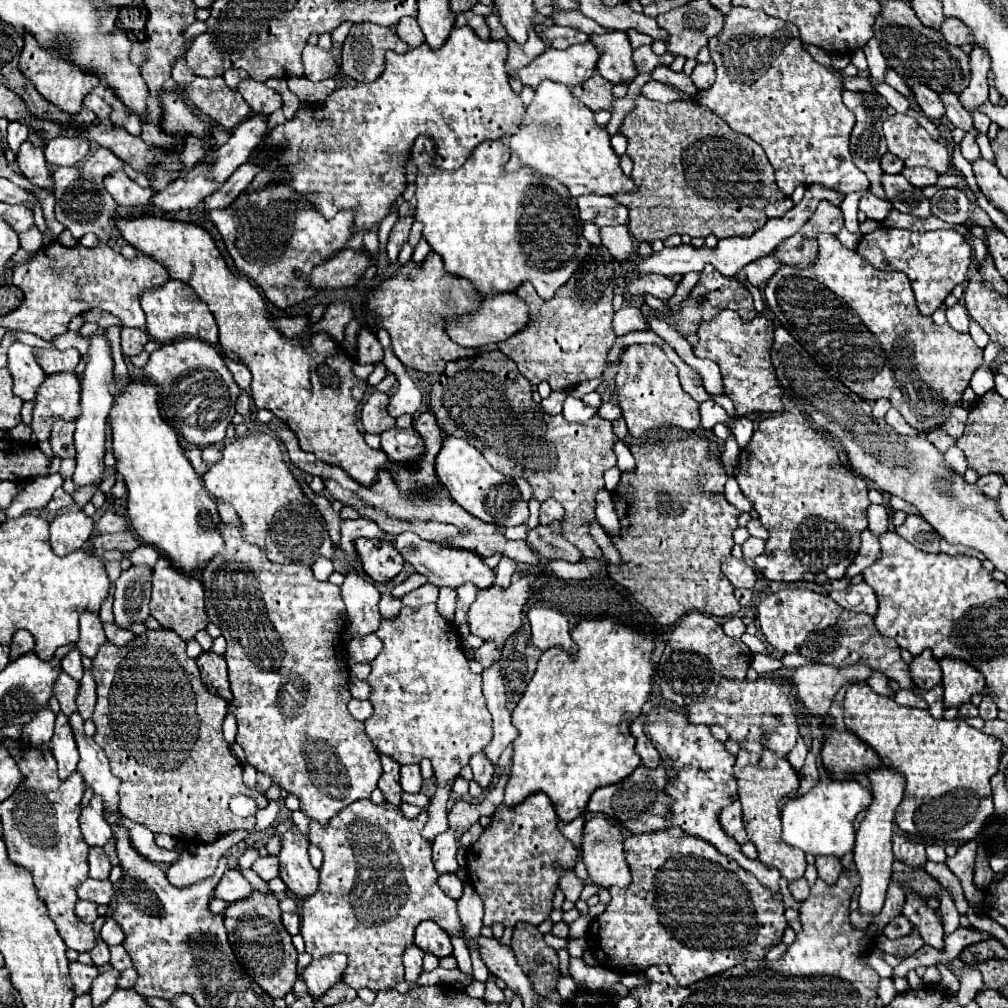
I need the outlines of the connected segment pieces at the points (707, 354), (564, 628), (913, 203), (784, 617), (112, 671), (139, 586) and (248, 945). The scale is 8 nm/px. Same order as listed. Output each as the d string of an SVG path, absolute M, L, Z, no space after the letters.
M722 310L710 322L704 322L698 330L698 346L694 354L698 358L714 360L722 370L726 396L734 402L736 414L746 416L750 412L782 412L782 388L776 380L774 366L770 362L774 324L764 316L756 316L752 322L742 322L738 312Z
M532 608L528 612L530 628L532 628L532 644L540 650L548 650L552 646L564 648L568 654L576 654L576 644L570 638L570 626L564 614L552 608Z
M882 174L882 186L886 198L890 198L892 206L904 214L912 214L918 218L930 216L930 200L922 196L922 190L906 182L902 174Z
M808 588L778 590L758 606L758 624L764 638L780 652L800 652L808 662L834 666L864 664L896 680L900 688L912 688L908 664L900 658L900 646L894 642L894 638L882 636L876 630L872 616L850 612L836 604L828 594L820 594Z
M148 630L146 634L136 636L134 640L130 640L122 648L106 642L106 646L102 646L102 650L98 650L96 658L92 660L92 668L94 668L96 682L98 682L98 704L96 704L96 710L94 710L94 716L92 716L92 720L96 724L94 740L102 746L102 750L106 750L106 756L110 758L110 766L114 768L114 776L118 776L122 780L122 798L120 798L122 816L126 816L132 822L138 822L140 826L146 826L154 834L164 832L164 834L174 836L176 840L182 840L182 836L184 836L182 842L198 838L198 844L216 842L220 836L224 836L228 832L234 832L234 830L252 830L254 824L256 824L256 818L254 818L256 811L266 808L268 800L266 800L266 796L262 796L254 790L248 790L244 786L244 782L242 782L242 764L234 758L234 754L230 754L230 744L222 736L222 720L228 712L228 702L214 696L212 692L208 692L208 688L204 686L204 682L200 678L196 660L188 658L188 654L186 654L186 642L170 630Z
M132 566L114 582L114 618L118 628L130 630L134 624L142 624L146 618L150 618L150 580L152 572L148 566Z
M254 892L254 898L248 898L246 902L234 902L226 908L224 924L228 930L230 946L252 980L272 998L284 998L296 982L298 952L292 944L292 936L280 922L278 898Z

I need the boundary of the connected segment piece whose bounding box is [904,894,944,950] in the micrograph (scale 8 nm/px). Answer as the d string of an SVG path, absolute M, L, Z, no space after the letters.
M910 894L910 898L906 898L904 914L906 914L906 918L910 918L910 922L916 926L918 934L922 936L922 940L928 946L932 946L936 950L944 950L942 924L938 920L936 912L926 906L926 900L914 898L914 894Z

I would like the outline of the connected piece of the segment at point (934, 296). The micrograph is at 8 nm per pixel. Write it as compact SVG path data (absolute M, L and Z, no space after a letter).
M876 228L864 234L858 244L858 254L866 258L874 268L884 272L904 272L916 294L916 306L924 316L930 316L958 282L964 282L972 262L972 246L956 230L934 232L910 232L900 228Z

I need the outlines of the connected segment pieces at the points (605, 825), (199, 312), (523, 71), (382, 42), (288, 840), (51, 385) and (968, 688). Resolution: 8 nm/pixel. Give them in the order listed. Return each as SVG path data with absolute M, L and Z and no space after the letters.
M594 816L584 824L582 860L594 884L626 888L632 882L622 850L622 834L606 818Z
M168 280L158 288L142 292L140 304L146 314L146 332L158 342L174 340L178 336L180 338L192 336L192 338L204 340L208 344L218 342L218 326L216 326L216 320L212 318L212 312L204 306L204 302L198 300L194 290L180 280Z
M590 42L574 44L568 50L550 48L534 58L528 66L514 70L510 78L518 78L524 86L530 86L532 90L536 90L542 80L576 86L586 82L594 74L598 56L600 52Z
M354 24L350 34L346 36L344 48L342 48L342 72L358 82L372 82L376 80L382 70L384 70L384 54L386 50L394 48L394 44L398 42L398 36L394 32L394 28L380 28L376 24Z
M290 818L282 820L276 826L274 834L282 840L282 850L278 854L280 878L296 896L302 898L306 894L312 894L318 886L318 870L308 860L310 842L304 834L300 834Z
M74 372L46 376L36 394L30 442L38 444L46 440L56 420L74 420L78 416L78 398L80 382Z
M942 658L940 660L942 668L942 686L944 686L944 706L946 708L958 708L974 694L984 692L984 678L974 670L972 666L952 660L952 658Z

